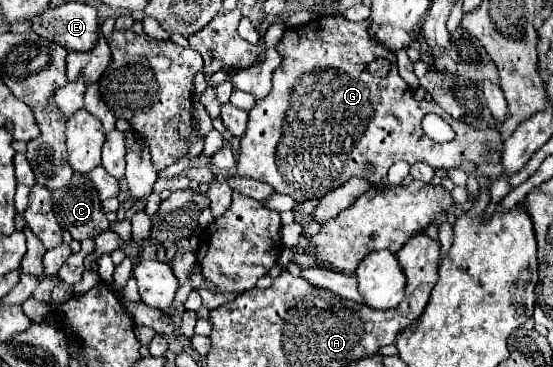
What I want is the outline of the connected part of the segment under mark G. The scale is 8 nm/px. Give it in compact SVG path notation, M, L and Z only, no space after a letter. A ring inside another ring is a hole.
M322 16L308 24L288 28L278 42L276 50L282 54L282 66L272 74L272 92L256 102L250 110L248 130L240 140L240 156L236 166L236 176L254 178L272 184L276 192L290 194L294 200L322 198L330 190L342 186L352 176L370 176L370 182L380 184L386 178L388 168L404 160L408 164L426 162L432 168L458 168L462 160L472 160L474 164L500 162L502 138L498 130L474 130L458 120L452 120L434 102L416 102L412 88L400 78L396 66L396 54L384 50L368 36L370 22L350 22L344 16ZM374 58L390 60L390 72L384 78L368 76L366 66ZM426 114L440 114L456 132L456 140L446 144L436 144L428 138L420 126Z

